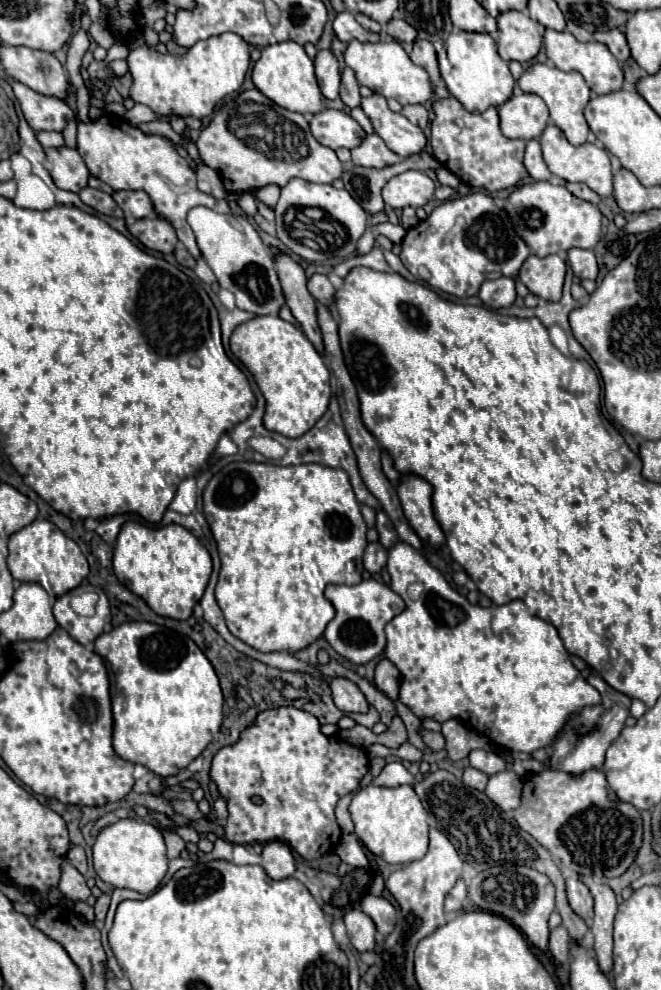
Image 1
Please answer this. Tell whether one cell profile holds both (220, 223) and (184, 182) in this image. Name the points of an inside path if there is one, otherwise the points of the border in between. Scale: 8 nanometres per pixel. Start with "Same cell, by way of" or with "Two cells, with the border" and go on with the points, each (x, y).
Two cells, with the border (201, 258), (202, 253), (198, 248), (194, 231), (187, 221), (188, 212), (193, 207), (201, 205), (211, 208), (214, 212), (232, 212)

